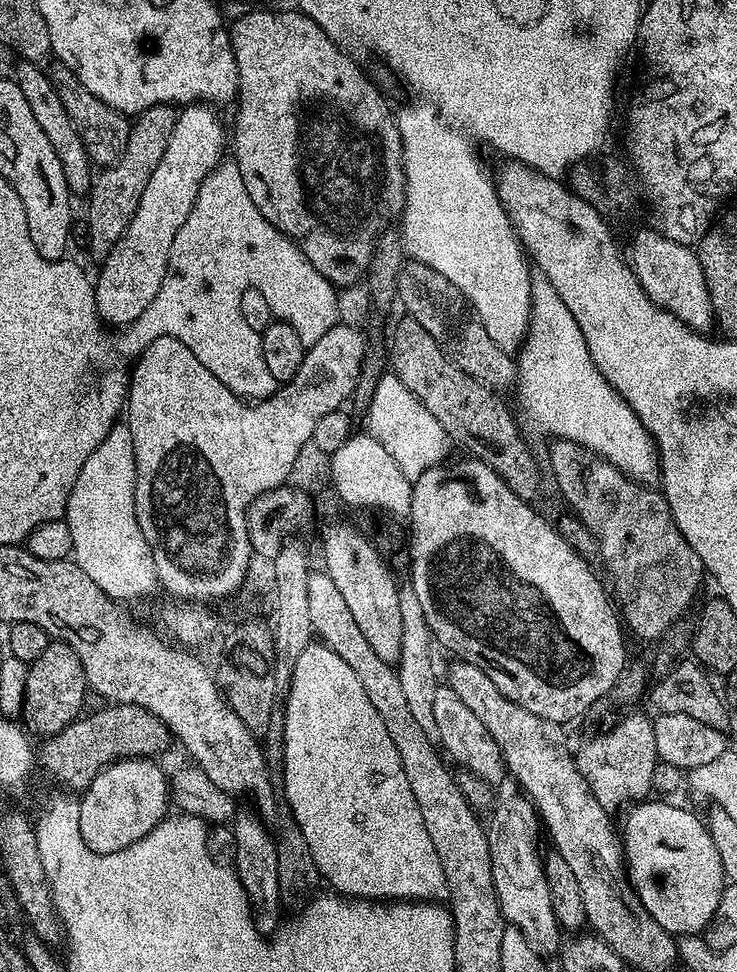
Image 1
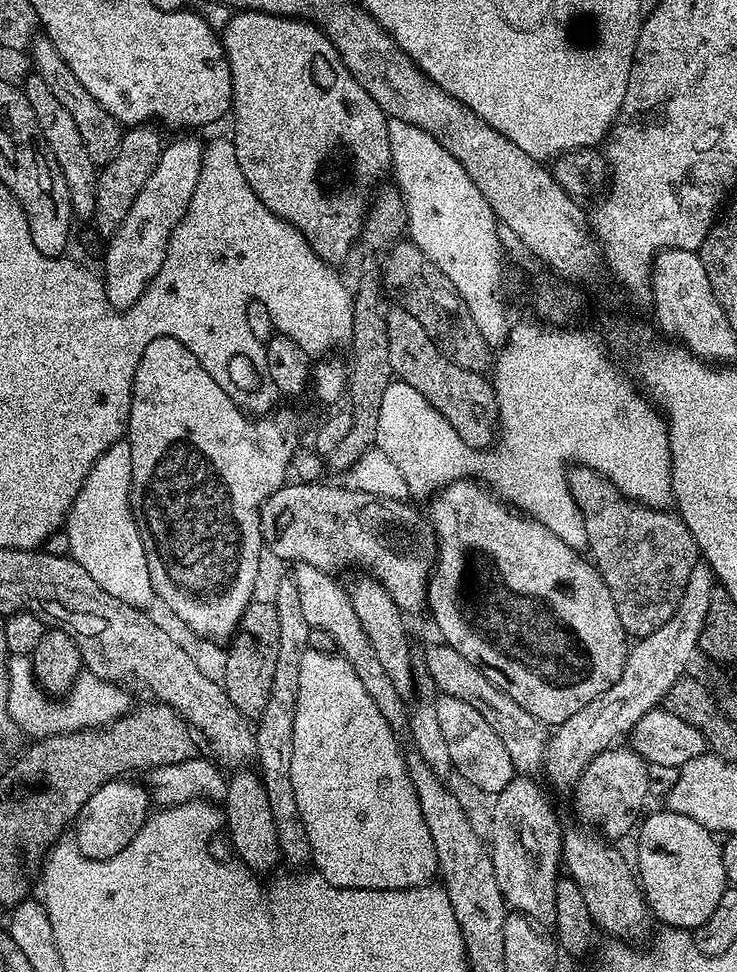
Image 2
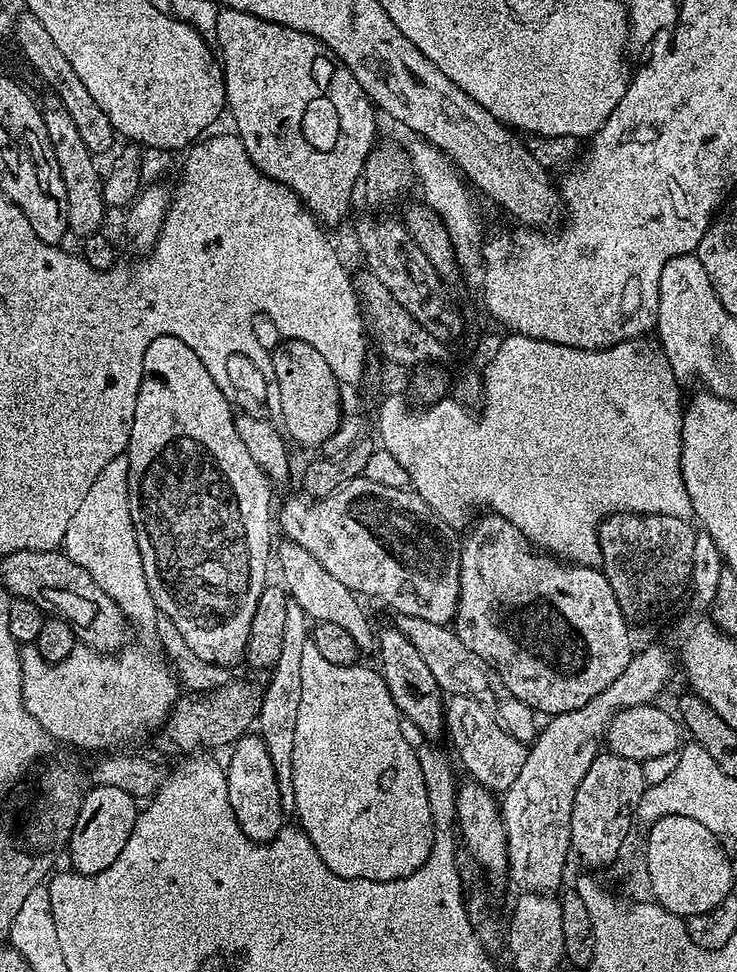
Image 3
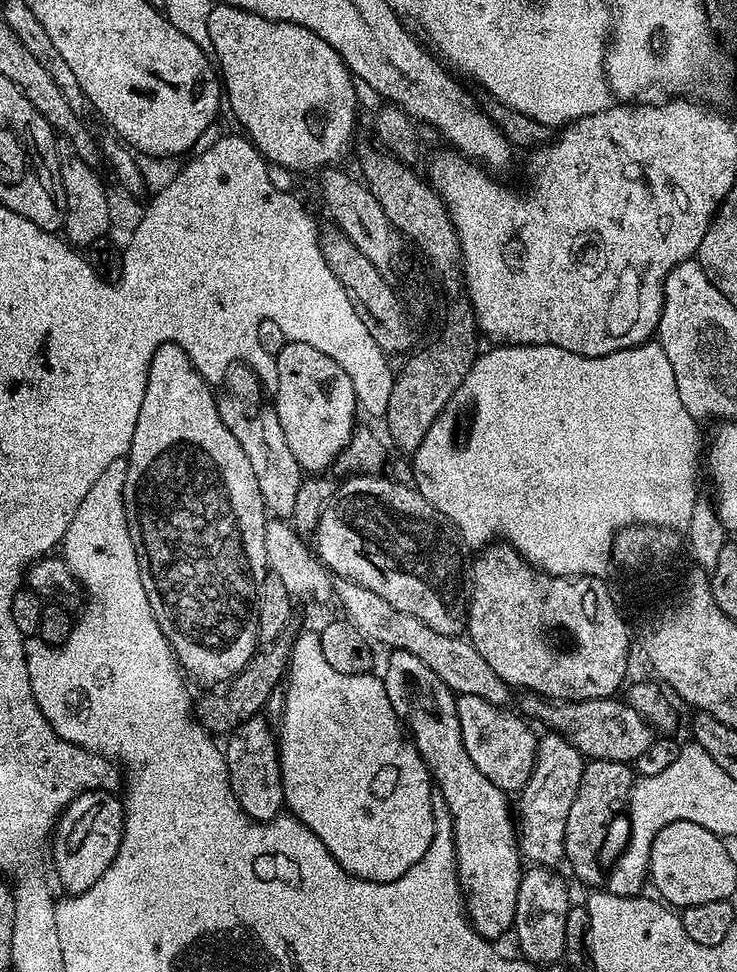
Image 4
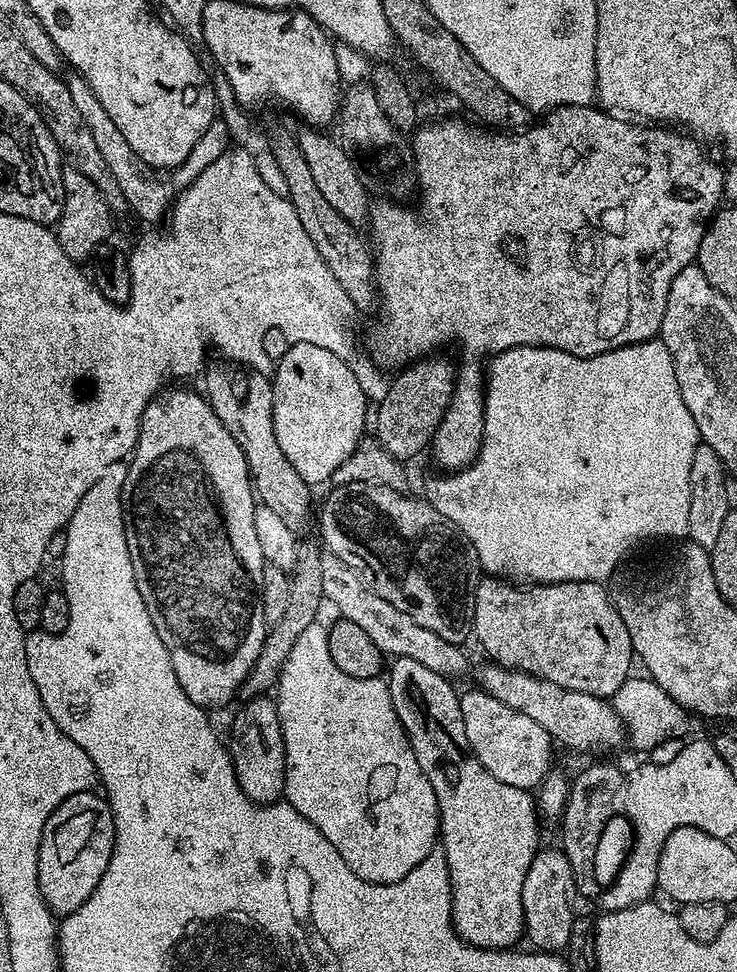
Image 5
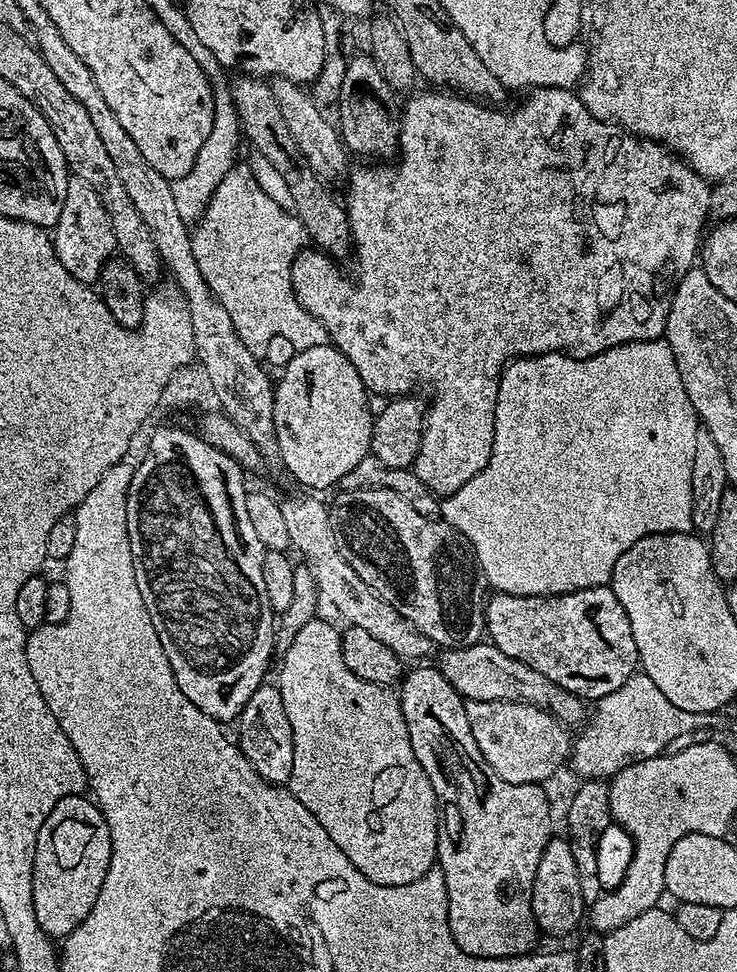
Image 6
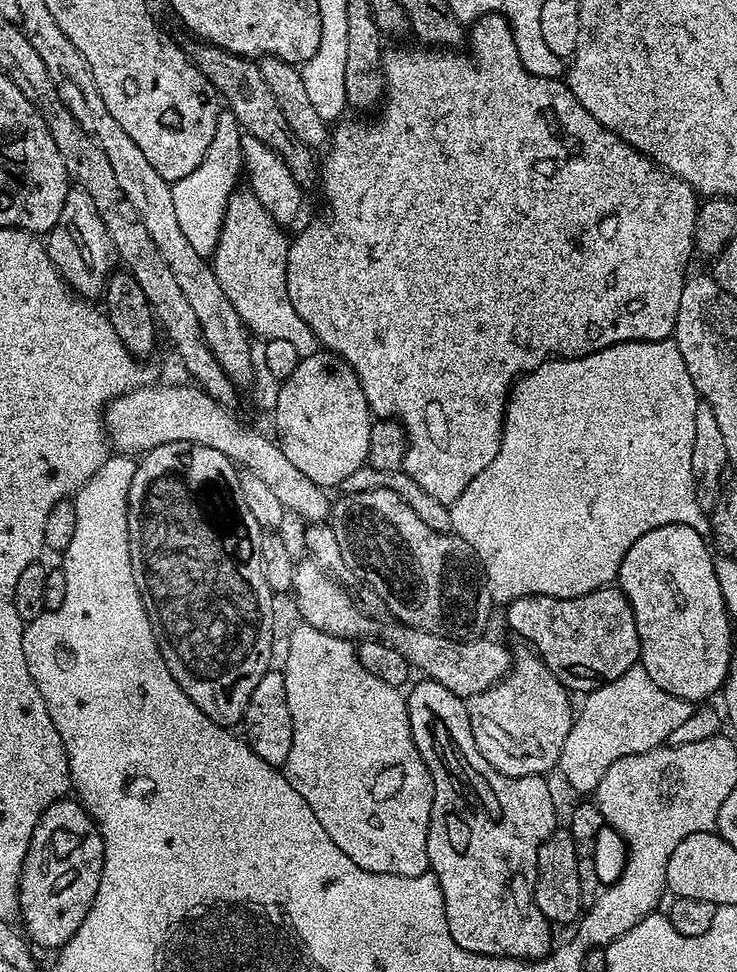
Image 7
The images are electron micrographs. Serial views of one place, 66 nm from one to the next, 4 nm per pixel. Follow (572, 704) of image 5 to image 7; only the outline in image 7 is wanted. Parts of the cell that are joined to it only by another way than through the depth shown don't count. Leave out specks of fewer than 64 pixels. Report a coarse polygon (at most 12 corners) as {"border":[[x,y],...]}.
{"border":[[408,624],[383,639],[417,673],[467,698],[512,660],[489,638],[451,640]]}

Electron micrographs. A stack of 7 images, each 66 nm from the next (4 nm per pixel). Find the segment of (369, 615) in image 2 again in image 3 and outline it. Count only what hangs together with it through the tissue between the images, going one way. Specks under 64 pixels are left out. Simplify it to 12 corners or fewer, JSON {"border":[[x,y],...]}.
{"border":[[395,626],[379,629],[378,671],[409,725],[445,735],[438,682]]}

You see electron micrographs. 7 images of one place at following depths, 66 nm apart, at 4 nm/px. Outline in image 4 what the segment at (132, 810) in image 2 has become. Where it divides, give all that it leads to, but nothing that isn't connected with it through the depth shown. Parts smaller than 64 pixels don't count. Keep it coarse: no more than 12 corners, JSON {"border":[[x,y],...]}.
{"border":[[83,792],[56,822],[50,860],[68,894],[106,874],[124,805]]}

